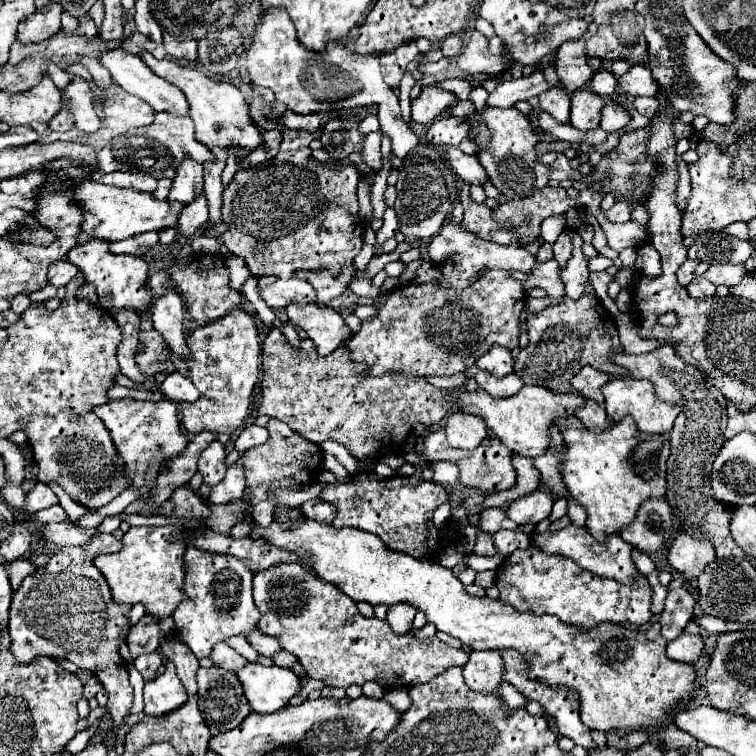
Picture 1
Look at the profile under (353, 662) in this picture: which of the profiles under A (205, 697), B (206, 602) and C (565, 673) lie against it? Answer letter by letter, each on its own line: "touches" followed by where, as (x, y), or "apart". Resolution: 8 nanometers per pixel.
A: apart
B: touches (254, 602)
C: touches (334, 585)

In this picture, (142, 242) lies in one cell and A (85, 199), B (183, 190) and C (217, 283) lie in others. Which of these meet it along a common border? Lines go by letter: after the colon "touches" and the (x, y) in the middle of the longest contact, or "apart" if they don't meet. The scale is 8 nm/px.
A: touches (133, 235)
B: apart
C: apart

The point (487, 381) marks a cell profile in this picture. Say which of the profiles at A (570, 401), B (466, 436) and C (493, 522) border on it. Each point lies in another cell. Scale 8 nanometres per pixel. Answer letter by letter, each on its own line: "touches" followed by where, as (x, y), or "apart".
A: touches (501, 397)
B: apart
C: apart

